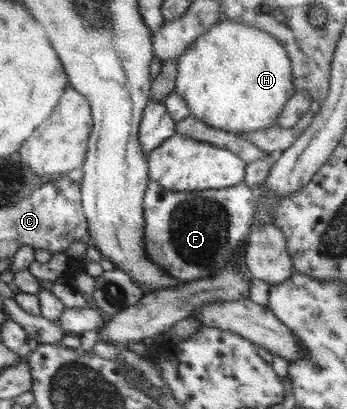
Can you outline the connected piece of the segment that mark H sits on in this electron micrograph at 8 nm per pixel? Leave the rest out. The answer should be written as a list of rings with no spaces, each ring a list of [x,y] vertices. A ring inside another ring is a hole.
[[[223,19],[204,32],[194,44],[178,59],[176,92],[191,108],[191,114],[215,128],[243,134],[257,129],[275,126],[275,117],[283,105],[294,94],[290,71],[290,60],[286,51],[265,31],[244,26],[233,20]]]

